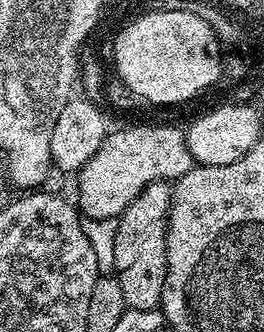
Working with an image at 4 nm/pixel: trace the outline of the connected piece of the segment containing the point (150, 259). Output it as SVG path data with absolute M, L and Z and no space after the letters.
M167 181L151 182L128 205L116 223L114 236L114 277L122 288L127 309L154 310L162 300L162 288L166 284L166 232L168 208L172 202L172 187Z

